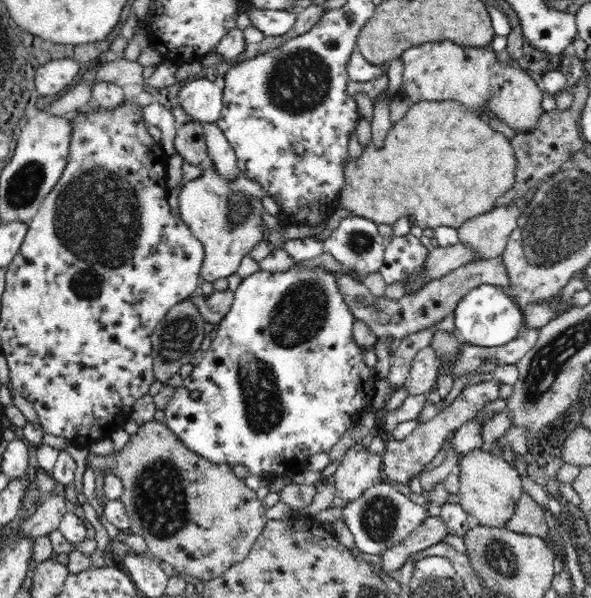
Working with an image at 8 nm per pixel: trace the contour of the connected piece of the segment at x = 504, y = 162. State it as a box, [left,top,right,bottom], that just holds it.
[336,101,518,231]

